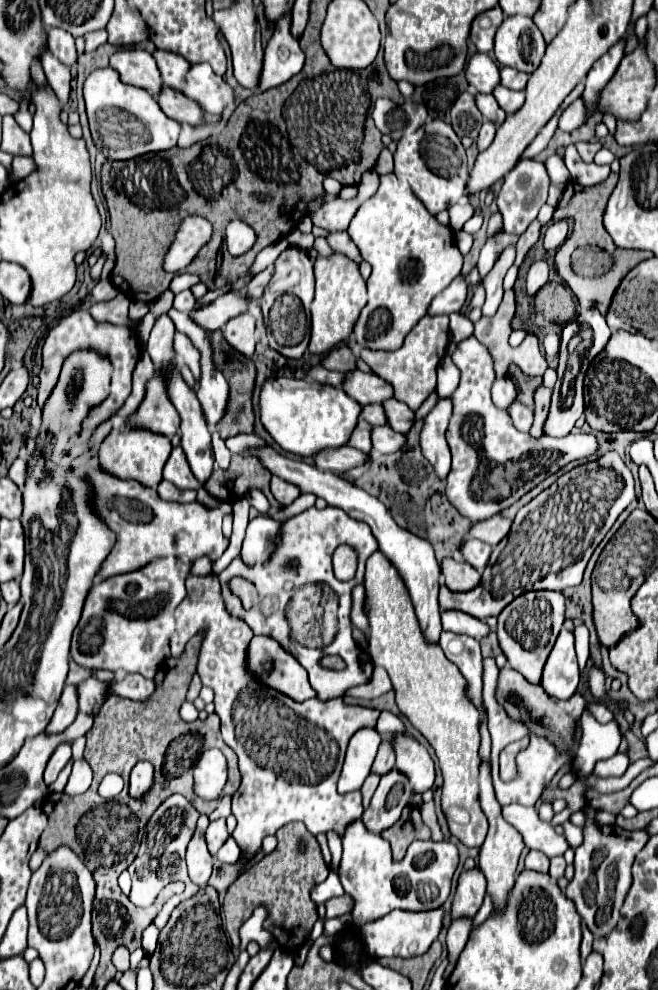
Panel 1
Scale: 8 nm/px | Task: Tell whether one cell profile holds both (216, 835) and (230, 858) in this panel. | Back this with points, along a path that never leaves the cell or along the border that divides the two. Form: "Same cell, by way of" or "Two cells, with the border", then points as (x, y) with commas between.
Two cells, with the border (214, 857), (218, 853), (218, 850), (222, 848), (222, 846), (226, 843), (226, 840), (228, 840), (228, 838), (231, 835)

